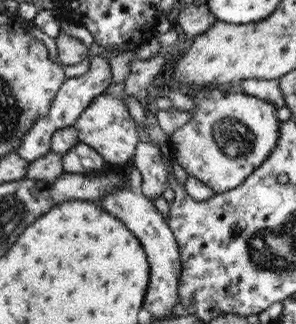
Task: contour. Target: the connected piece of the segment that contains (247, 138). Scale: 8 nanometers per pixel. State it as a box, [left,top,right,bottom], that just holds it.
[168,87,280,192]

